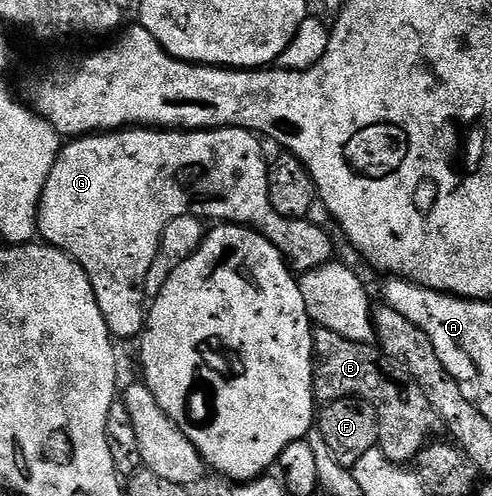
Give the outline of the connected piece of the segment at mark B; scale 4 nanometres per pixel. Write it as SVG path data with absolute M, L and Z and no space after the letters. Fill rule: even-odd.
M318 328L314 330L314 357L315 399L319 403L325 398L333 398L338 402L341 400L338 394L345 394L347 398L359 398L372 404L372 408L376 408L382 433L378 438L378 446L388 460L397 464L413 463L435 437L434 429L439 429L440 423L432 404L428 404L428 396L424 396L420 387L413 380L403 377L397 369L389 370L385 366L387 363L381 349L365 342L353 342L336 332Z

